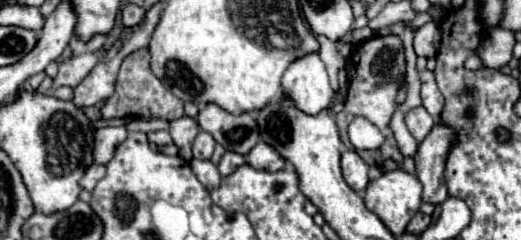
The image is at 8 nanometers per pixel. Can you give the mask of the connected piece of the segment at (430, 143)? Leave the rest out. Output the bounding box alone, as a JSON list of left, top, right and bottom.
[414,120,458,204]

